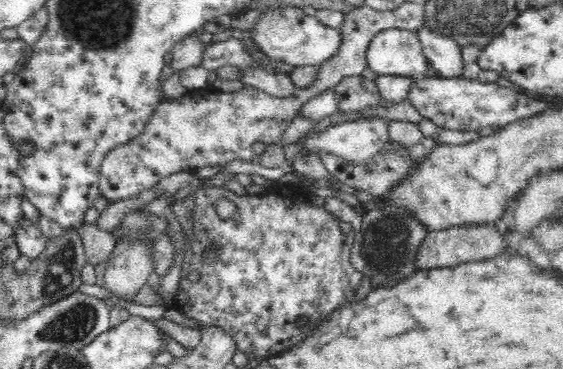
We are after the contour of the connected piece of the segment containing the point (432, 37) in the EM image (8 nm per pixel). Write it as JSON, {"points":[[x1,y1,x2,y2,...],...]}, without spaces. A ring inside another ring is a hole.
{"points":[[424,22,416,32,432,74,442,78,460,77,462,75,465,62,461,47,456,41,447,36,441,36,436,30,429,28,427,22]]}

